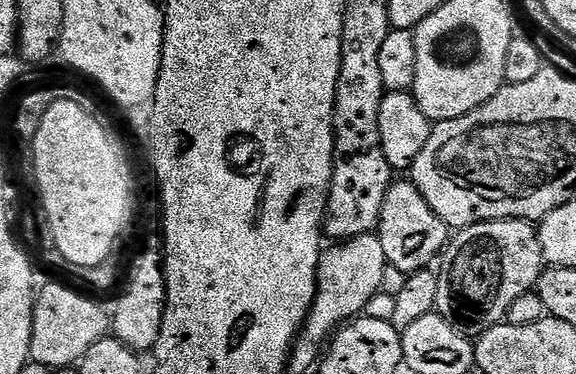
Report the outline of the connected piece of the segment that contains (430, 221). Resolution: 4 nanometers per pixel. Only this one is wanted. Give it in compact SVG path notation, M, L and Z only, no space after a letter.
M400 178L395 181L384 203L378 235L389 265L405 274L411 274L425 271L435 262L436 255L449 247L450 229L446 222L442 222L442 218L438 218L438 214L434 214L434 210L430 210L426 198L422 198L411 179Z

